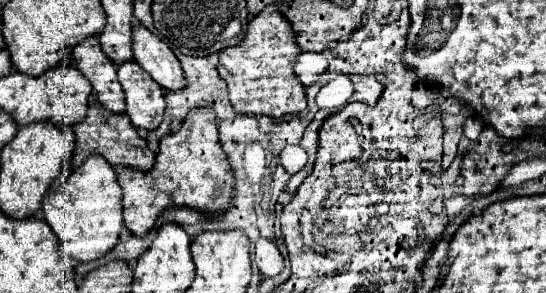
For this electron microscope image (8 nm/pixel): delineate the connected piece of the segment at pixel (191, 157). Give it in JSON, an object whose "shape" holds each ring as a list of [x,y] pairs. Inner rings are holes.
{"shape":[[[192,109],[180,131],[162,137],[152,173],[122,169],[118,173],[118,183],[124,191],[124,225],[136,237],[144,237],[154,229],[160,213],[170,207],[190,207],[204,215],[224,213],[234,199],[236,179],[218,139],[218,119],[214,109]]]}

